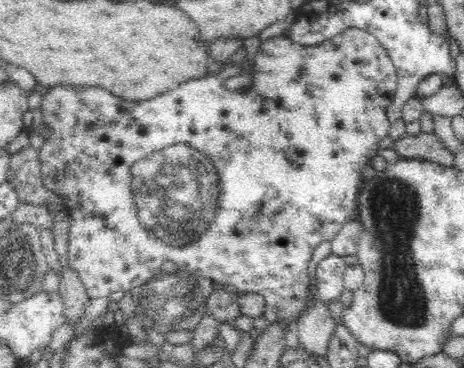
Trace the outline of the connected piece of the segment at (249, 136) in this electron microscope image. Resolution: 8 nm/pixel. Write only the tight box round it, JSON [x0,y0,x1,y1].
[37,28,397,323]

